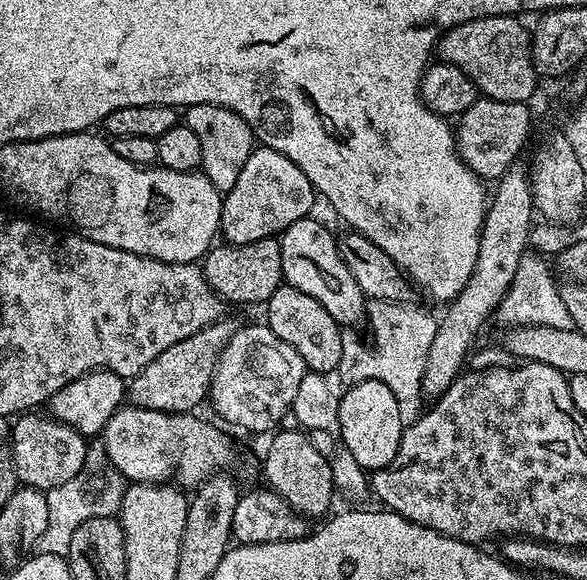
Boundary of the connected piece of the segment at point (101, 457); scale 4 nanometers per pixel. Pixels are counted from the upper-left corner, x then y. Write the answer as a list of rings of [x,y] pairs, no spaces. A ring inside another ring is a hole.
[[[90,448],[85,460],[84,479],[76,477],[71,483],[63,483],[63,487],[55,487],[45,493],[47,499],[47,531],[39,535],[37,549],[47,555],[59,555],[68,558],[71,547],[71,535],[79,528],[79,523],[87,523],[92,517],[112,517],[120,514],[121,500],[125,498],[126,482],[120,473],[111,471],[107,464],[104,448]],[[109,473],[109,474],[108,474]],[[106,476],[106,477],[105,477]],[[105,477],[105,486],[96,493],[85,480],[101,481]]]

